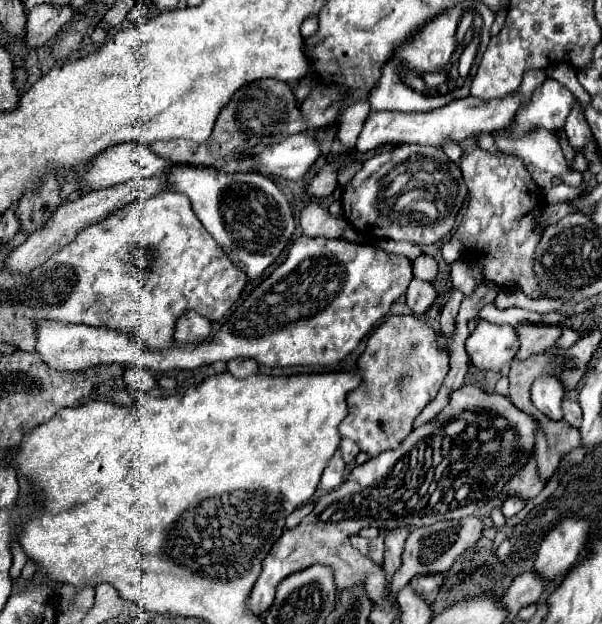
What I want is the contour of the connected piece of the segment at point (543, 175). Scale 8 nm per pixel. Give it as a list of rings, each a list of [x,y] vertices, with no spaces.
[[[535,130],[533,134],[527,134],[525,138],[519,138],[519,140],[513,140],[509,134],[505,132],[493,132],[493,138],[495,138],[495,144],[503,150],[503,152],[515,152],[523,164],[527,166],[527,170],[531,172],[535,184],[539,188],[551,188],[551,178],[559,176],[567,186],[573,186],[573,188],[579,188],[581,190],[581,184],[583,184],[583,174],[581,172],[575,172],[575,170],[569,170],[567,168],[567,160],[563,156],[563,150],[555,138],[553,132],[547,132],[547,130]]]

